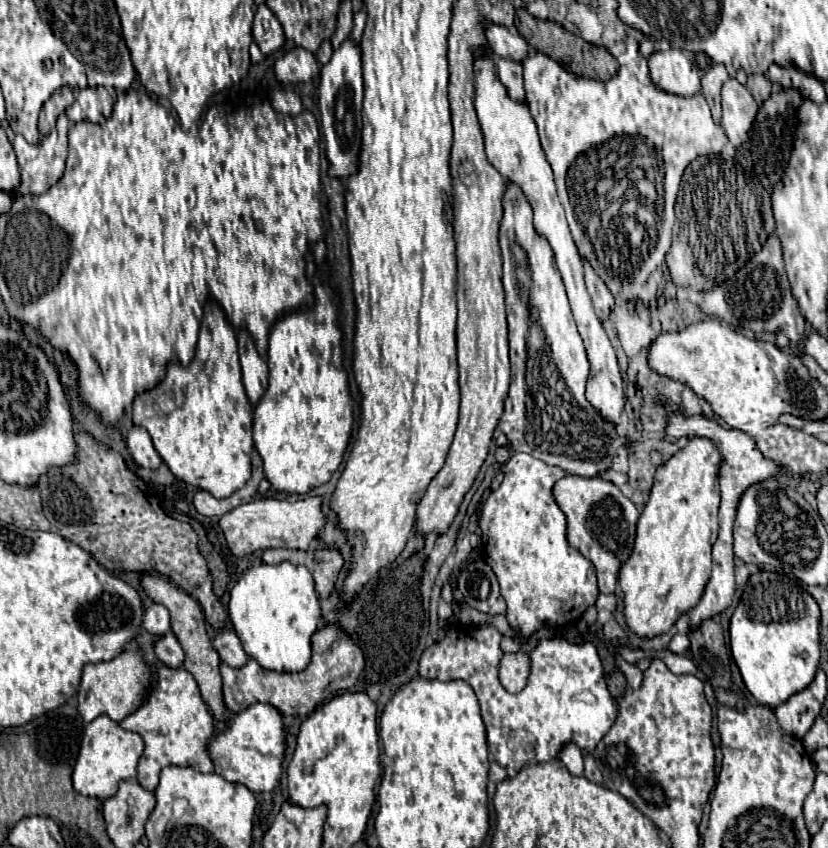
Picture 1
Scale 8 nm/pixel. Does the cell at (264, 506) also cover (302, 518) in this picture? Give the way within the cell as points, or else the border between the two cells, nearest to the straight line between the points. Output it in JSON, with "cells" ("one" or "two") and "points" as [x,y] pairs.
{"cells":"one","points":[[284,519]]}

